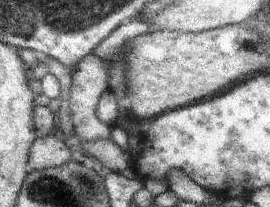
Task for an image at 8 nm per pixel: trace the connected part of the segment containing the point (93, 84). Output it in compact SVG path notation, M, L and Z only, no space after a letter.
M92 52L84 56L77 62L76 67L71 70L72 82L69 93L69 106L75 131L74 141L83 142L97 139L111 139L112 126L101 122L96 115L96 105L101 95L113 85L107 82L107 80L111 80L112 78L109 74L112 74L109 65Z

